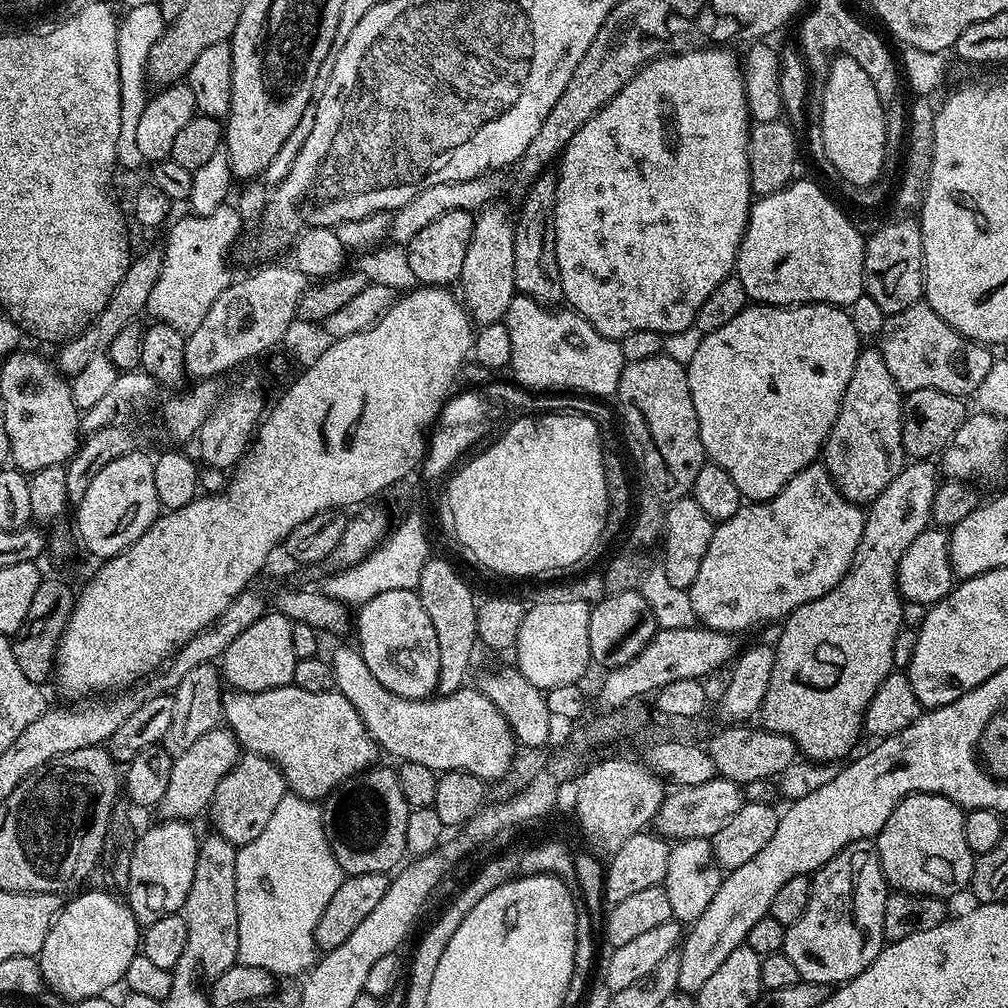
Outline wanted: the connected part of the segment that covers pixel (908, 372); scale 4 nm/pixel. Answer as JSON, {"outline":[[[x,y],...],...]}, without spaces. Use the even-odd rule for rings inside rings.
{"outline":[[[927,302],[915,304],[906,310],[902,310],[901,312],[891,313],[891,315],[885,319],[882,330],[880,331],[878,337],[878,347],[880,349],[880,353],[882,354],[882,358],[886,362],[886,367],[890,369],[890,374],[894,378],[894,382],[898,387],[900,387],[901,393],[904,394],[913,392],[914,390],[926,390],[929,388],[930,390],[942,390],[942,394],[950,394],[951,396],[959,396],[961,398],[971,397],[978,390],[978,385],[982,383],[982,378],[986,378],[986,373],[990,371],[990,366],[992,365],[994,359],[994,353],[992,353],[993,349],[989,347],[989,345],[979,344],[976,340],[967,340],[965,336],[955,332],[953,328],[947,324],[947,322],[945,322],[942,318],[938,318],[938,314],[934,314],[934,310],[930,305],[928,305]]]}

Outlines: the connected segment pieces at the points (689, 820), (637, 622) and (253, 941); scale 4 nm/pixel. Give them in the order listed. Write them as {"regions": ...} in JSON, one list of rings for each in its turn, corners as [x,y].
{"regions":[[[[723,778],[702,782],[701,785],[677,787],[672,791],[665,795],[654,821],[655,831],[672,842],[690,838],[706,840],[716,836],[718,830],[722,830],[722,826],[726,826],[726,822],[730,822],[730,818],[734,818],[746,802],[743,787]]],[[[633,590],[631,592],[614,592],[608,594],[604,599],[598,601],[596,604],[591,605],[592,613],[590,614],[590,654],[592,655],[593,661],[598,665],[601,664],[601,669],[611,670],[614,668],[621,668],[626,666],[626,662],[630,662],[638,653],[641,652],[647,646],[647,644],[652,641],[652,635],[658,631],[656,626],[656,619],[654,614],[650,610],[650,606],[646,606],[646,598],[642,598],[642,594],[638,590]]],[[[286,794],[282,798],[282,802],[278,802],[278,806],[274,809],[270,822],[266,822],[262,834],[258,834],[258,838],[254,838],[254,842],[246,842],[239,845],[236,853],[236,897],[238,898],[237,961],[246,966],[254,966],[255,968],[266,970],[274,978],[280,978],[280,976],[303,977],[318,959],[316,927],[318,926],[318,920],[322,918],[322,910],[326,910],[326,905],[330,903],[330,898],[334,898],[334,893],[338,891],[338,886],[344,880],[345,875],[345,872],[338,866],[338,862],[330,850],[330,842],[324,833],[324,814],[321,805],[315,800],[307,800],[295,794]]]]}

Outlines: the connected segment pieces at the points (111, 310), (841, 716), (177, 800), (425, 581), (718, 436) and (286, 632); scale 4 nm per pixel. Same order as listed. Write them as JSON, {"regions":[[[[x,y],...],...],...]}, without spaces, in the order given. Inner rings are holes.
{"regions":[[[[159,247],[152,248],[149,252],[144,252],[133,259],[132,264],[126,270],[122,282],[114,290],[112,300],[106,302],[102,314],[94,318],[92,325],[79,336],[61,343],[60,357],[55,357],[54,363],[65,377],[71,378],[77,376],[90,362],[90,358],[107,353],[110,342],[114,342],[114,337],[125,328],[127,324],[133,323],[137,319],[139,312],[143,313],[148,306],[150,290],[154,290],[154,282],[158,282],[158,274],[162,274],[164,265],[164,253]]],[[[932,462],[905,463],[898,475],[890,482],[890,486],[886,486],[886,490],[882,490],[882,494],[878,494],[878,498],[873,500],[867,509],[864,518],[864,529],[862,530],[862,542],[858,542],[858,550],[852,559],[852,566],[849,568],[848,573],[840,579],[838,586],[834,586],[834,590],[822,594],[822,598],[818,598],[814,602],[806,602],[802,606],[798,606],[782,621],[784,629],[781,630],[780,637],[777,638],[776,642],[774,641],[775,660],[773,670],[770,673],[769,688],[766,690],[764,701],[761,702],[758,720],[765,729],[792,739],[796,744],[799,755],[809,761],[840,762],[845,759],[843,756],[855,746],[856,739],[862,736],[864,711],[870,702],[870,698],[874,698],[874,690],[878,690],[878,686],[882,686],[884,679],[894,671],[892,662],[894,658],[894,638],[898,638],[900,629],[904,624],[903,606],[905,603],[901,597],[900,589],[896,587],[896,571],[902,562],[902,554],[906,554],[910,542],[914,542],[914,538],[918,538],[918,534],[922,534],[924,529],[929,527],[932,518],[932,507],[934,506],[934,496],[938,487],[936,472],[938,476],[937,465]]],[[[221,726],[210,730],[210,734],[202,734],[194,746],[183,749],[173,759],[170,770],[170,782],[166,785],[166,794],[162,794],[158,805],[159,815],[166,820],[191,821],[200,811],[207,809],[212,802],[214,790],[218,790],[218,782],[232,771],[242,755],[240,743],[235,734],[227,727]]],[[[429,558],[422,570],[418,585],[420,601],[434,622],[434,634],[438,634],[438,682],[436,692],[450,696],[465,687],[468,667],[472,664],[472,651],[478,648],[476,639],[477,597],[472,597],[468,584],[444,560]]],[[[752,302],[726,326],[704,333],[702,346],[686,366],[690,398],[694,398],[705,457],[730,474],[745,501],[777,496],[794,474],[821,455],[861,350],[862,338],[854,330],[854,322],[843,307],[834,304],[777,306]]],[[[275,610],[265,611],[254,626],[246,626],[222,657],[222,676],[237,692],[265,692],[271,688],[287,688],[294,678],[297,658],[292,639],[293,621]]]]}

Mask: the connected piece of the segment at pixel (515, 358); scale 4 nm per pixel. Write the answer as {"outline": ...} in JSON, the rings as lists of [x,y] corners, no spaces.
{"outline":[[[516,295],[506,310],[503,323],[510,330],[510,373],[517,385],[536,394],[546,392],[566,392],[564,394],[583,394],[585,397],[615,397],[619,386],[619,376],[625,366],[625,358],[619,343],[594,330],[586,318],[577,312],[549,310],[545,305],[534,302],[529,296]]]}

